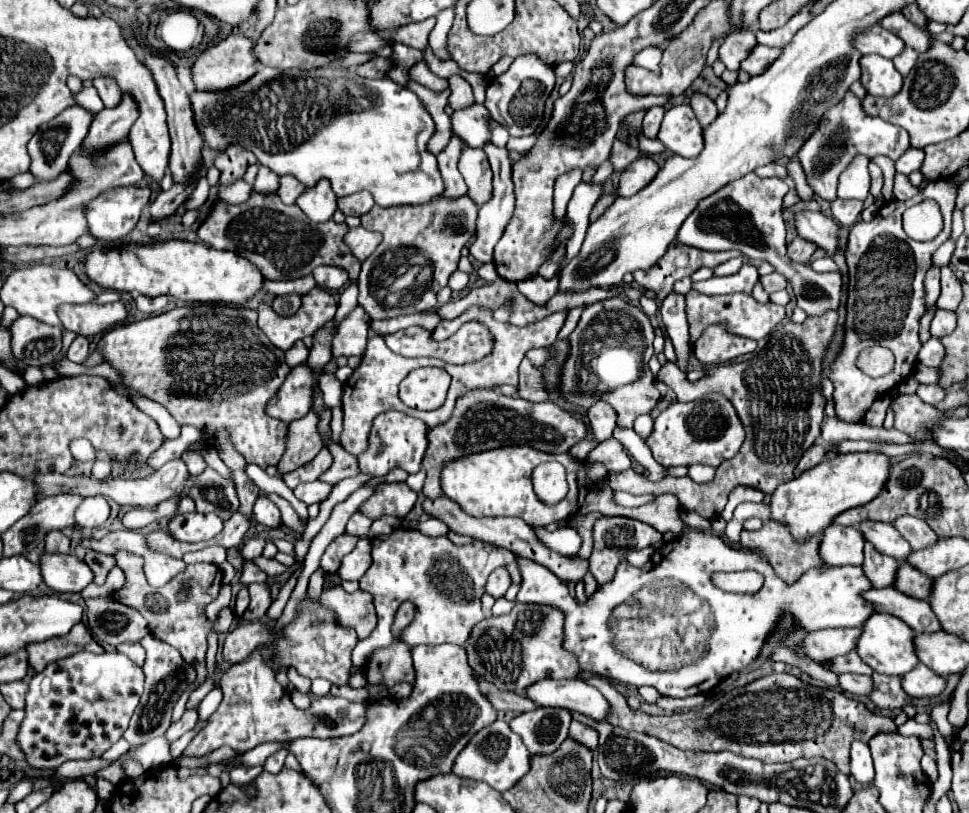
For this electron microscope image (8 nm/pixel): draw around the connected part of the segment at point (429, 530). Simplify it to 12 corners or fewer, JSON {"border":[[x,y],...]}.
{"border":[[428,518],[418,524],[426,536],[446,536],[448,526],[442,520]]}

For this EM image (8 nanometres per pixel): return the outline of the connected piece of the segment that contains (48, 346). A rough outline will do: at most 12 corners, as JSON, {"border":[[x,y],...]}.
{"border":[[20,316],[12,354],[26,366],[50,364],[62,328]]}

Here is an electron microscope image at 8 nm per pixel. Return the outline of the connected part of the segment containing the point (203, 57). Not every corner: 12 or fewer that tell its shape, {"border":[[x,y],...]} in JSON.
{"border":[[230,34],[192,64],[198,92],[246,82],[258,62],[252,40]]}

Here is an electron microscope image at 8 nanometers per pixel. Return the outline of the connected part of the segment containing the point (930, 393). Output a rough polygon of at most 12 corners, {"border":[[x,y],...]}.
{"border":[[938,384],[918,386],[916,396],[926,404],[936,404],[944,398]]}

